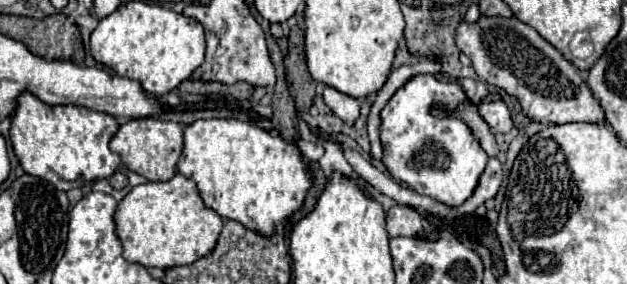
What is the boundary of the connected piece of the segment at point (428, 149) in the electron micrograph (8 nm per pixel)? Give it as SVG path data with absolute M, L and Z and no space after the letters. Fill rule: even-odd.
M418 74L398 88L380 112L382 162L390 176L450 208L462 206L474 194L488 162L488 154L468 130L468 124L456 116L466 102L468 96L460 82L442 82L432 74ZM432 108L444 108L450 114L434 116Z

